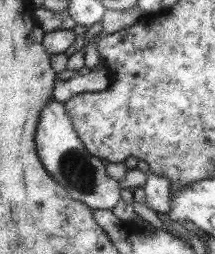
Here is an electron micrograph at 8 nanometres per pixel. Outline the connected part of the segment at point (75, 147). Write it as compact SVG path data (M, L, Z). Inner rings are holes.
M51 99L42 108L36 127L36 152L50 176L69 190L69 196L73 200L80 201L90 210L111 210L121 199L118 182L106 174L105 166L100 163L98 157L85 150L72 126L70 116L66 113L65 106L58 101Z

